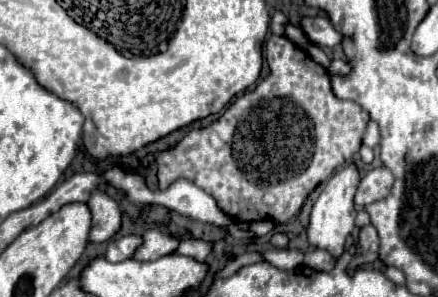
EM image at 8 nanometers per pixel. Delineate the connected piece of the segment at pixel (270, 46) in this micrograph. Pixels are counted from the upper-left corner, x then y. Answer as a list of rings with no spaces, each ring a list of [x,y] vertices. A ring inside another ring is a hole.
[[[271,35],[271,37],[267,39],[267,43],[265,43],[265,59],[267,59],[267,63],[269,63],[269,75],[267,75],[263,81],[259,81],[253,91],[245,91],[243,95],[239,95],[239,97],[235,99],[235,103],[229,105],[219,119],[215,119],[213,123],[209,123],[209,125],[203,127],[203,129],[191,129],[173,149],[167,149],[167,151],[163,151],[163,153],[157,157],[157,179],[159,179],[159,187],[161,187],[161,189],[165,189],[167,185],[171,185],[171,183],[177,181],[179,177],[183,177],[183,179],[195,183],[197,187],[205,189],[205,191],[217,201],[219,209],[221,209],[225,215],[229,215],[233,221],[253,223],[253,221],[271,219],[271,221],[275,221],[275,223],[287,223],[287,221],[291,221],[291,219],[299,213],[299,209],[301,209],[305,197],[307,197],[319,183],[327,181],[327,179],[333,175],[333,171],[335,171],[341,163],[349,161],[349,159],[359,151],[363,131],[365,131],[365,127],[367,127],[367,123],[369,123],[369,113],[367,113],[361,105],[357,105],[355,101],[341,101],[341,99],[337,99],[337,97],[333,95],[333,91],[331,91],[329,73],[327,73],[319,63],[315,63],[315,61],[313,61],[301,47],[297,47],[293,41],[289,41],[287,37],[277,37],[277,35]],[[213,131],[217,131],[219,137],[225,141],[225,147],[219,149],[219,151],[209,145],[209,133],[213,133]]]

